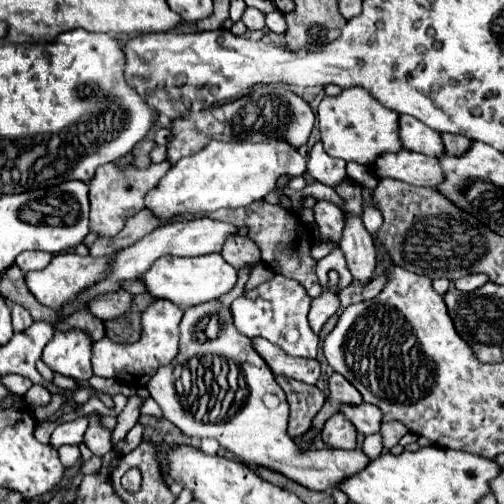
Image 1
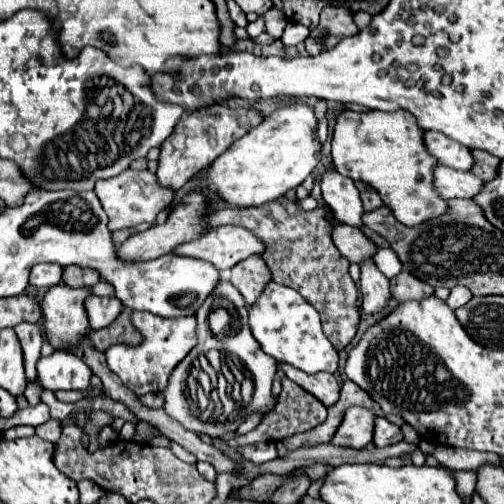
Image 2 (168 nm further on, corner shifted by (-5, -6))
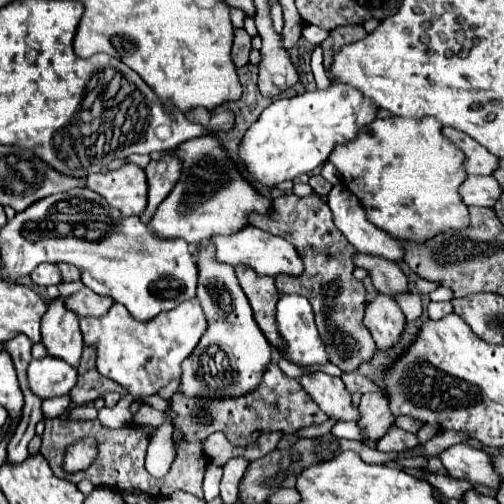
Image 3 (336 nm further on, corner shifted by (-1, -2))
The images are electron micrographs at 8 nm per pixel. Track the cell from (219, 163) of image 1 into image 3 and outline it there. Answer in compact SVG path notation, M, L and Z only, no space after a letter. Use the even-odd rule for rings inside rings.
M330 84L326 90L314 90L292 98L274 100L264 108L260 118L248 126L240 142L240 160L256 184L276 188L284 180L294 180L322 166L332 148L352 140L362 126L374 120L378 106L362 98L352 86ZM256 148L268 148L256 150Z

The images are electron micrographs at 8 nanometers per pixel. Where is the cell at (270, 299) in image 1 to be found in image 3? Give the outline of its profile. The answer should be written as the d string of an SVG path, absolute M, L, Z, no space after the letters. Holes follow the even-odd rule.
M280 294L278 302L276 302L276 326L278 326L278 334L284 340L284 348L280 350L280 354L306 368L306 366L316 366L316 364L328 364L328 354L324 348L324 342L320 338L320 332L316 328L314 322L314 310L310 306L310 302L304 296L298 294Z

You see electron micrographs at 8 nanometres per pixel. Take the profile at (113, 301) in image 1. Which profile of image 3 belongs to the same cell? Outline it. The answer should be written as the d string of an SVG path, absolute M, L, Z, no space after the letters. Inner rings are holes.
M82 288L82 290L78 290L76 294L64 298L64 302L66 302L66 306L68 306L70 310L74 310L80 318L84 318L84 316L100 318L100 316L104 316L104 314L110 310L110 306L114 304L112 298L100 296L100 294L92 292L92 290L88 290L88 288Z

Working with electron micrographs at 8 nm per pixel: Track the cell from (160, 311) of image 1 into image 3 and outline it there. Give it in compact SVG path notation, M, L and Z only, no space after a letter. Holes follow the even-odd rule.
M198 300L182 302L170 312L160 312L156 318L136 322L122 304L114 304L102 318L80 318L80 328L86 344L98 346L96 368L102 376L122 384L132 396L152 396L156 390L180 378L180 364L200 342L206 330L206 318Z

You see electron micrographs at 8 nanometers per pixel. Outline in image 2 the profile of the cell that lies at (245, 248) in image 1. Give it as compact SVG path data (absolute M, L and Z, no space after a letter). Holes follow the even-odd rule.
M252 256L242 260L230 270L230 282L240 290L246 304L252 306L256 298L264 292L264 286L272 280L268 266L264 264L262 256Z

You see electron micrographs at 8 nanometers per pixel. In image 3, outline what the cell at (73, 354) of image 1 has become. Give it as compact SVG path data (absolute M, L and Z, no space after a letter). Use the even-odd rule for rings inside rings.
M44 356L32 360L28 366L28 382L34 394L40 398L54 398L68 394L78 382L78 370L68 366L64 360L54 356Z

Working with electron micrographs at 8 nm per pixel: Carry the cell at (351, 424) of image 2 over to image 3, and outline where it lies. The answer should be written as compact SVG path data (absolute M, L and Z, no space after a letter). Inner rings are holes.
M364 394L362 402L358 406L360 420L356 422L362 430L364 438L370 442L376 442L382 438L382 434L388 430L388 426L394 424L394 416L388 410L386 396L380 394Z

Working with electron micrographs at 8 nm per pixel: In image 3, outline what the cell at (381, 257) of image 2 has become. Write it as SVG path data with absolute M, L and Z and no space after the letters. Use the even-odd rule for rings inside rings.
M404 292L404 294L400 294L400 296L396 298L396 302L398 302L398 306L402 308L402 312L404 312L404 316L406 316L408 320L420 318L420 314L422 314L420 296L414 296L414 294L410 294L410 292Z

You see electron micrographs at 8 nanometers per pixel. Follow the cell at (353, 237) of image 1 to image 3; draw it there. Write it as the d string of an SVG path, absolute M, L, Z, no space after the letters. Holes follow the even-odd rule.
M378 292L376 298L366 304L364 326L370 330L378 348L388 348L404 328L404 314L390 296Z

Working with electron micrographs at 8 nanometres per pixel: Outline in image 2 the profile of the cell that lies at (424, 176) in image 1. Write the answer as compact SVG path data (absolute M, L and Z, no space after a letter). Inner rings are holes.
M436 166L434 186L444 200L452 200L452 198L472 200L480 192L480 186L484 186L484 180L476 178L472 172L460 172L446 166Z

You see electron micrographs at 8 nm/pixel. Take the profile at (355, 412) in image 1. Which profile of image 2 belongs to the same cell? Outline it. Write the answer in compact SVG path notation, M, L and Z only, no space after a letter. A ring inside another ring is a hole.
M378 416L376 418L376 428L374 428L374 444L380 446L380 448L384 448L384 446L396 444L400 440L404 440L400 426L396 426L396 424L388 422L386 418Z

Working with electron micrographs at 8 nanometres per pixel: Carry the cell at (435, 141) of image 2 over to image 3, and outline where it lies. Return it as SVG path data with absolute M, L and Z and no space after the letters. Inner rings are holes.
M444 128L442 130L446 138L450 138L458 150L464 152L464 170L466 174L492 174L492 170L498 164L498 158L492 156L484 146L480 146L478 142L474 142L472 138L468 138L466 134L460 134L458 130L452 128Z

